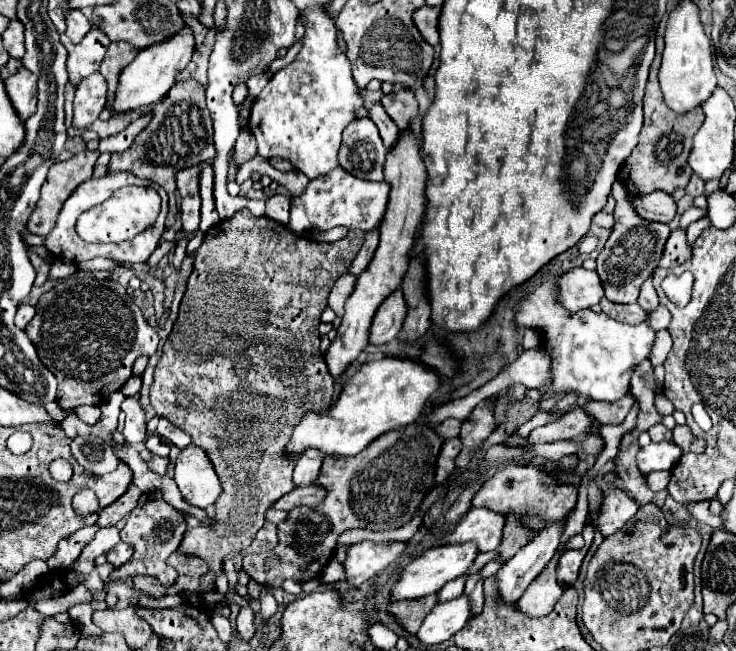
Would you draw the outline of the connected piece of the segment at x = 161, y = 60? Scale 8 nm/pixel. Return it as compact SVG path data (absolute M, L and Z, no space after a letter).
M188 25L184 29L180 29L176 35L172 35L168 41L142 49L136 55L136 59L128 67L122 69L112 105L102 109L99 115L100 121L108 121L116 115L124 115L124 113L130 113L130 111L136 111L140 107L160 101L174 85L176 75L188 65L188 61L192 59L192 53L194 53L194 37L192 37L192 31Z

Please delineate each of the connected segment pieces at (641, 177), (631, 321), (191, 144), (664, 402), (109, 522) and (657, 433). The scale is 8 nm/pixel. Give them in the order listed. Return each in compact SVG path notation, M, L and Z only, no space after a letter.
M656 43L656 57L650 67L650 77L646 85L646 95L644 95L644 127L640 133L640 143L634 147L630 157L624 163L624 169L618 173L618 181L624 177L624 187L628 189L630 195L640 197L648 195L652 191L666 191L672 193L676 187L686 187L692 175L692 169L688 167L686 159L692 149L692 137L700 129L704 121L702 107L696 107L694 111L686 115L676 115L670 111L664 101L662 101L662 91L658 85L658 67L660 67L660 55L662 55L664 43Z
M602 299L600 307L606 315L628 325L638 325L646 319L646 311L640 305L618 305L618 303L610 303L608 299Z
M194 79L180 81L172 87L172 93L166 95L160 103L154 107L154 117L150 125L134 139L130 149L122 153L112 153L108 163L108 173L112 171L128 171L134 173L140 179L148 179L164 187L168 193L168 217L166 225L170 227L174 223L174 217L178 213L178 199L176 199L176 181L174 173L192 167L202 165L206 161L214 159L214 141L210 137L210 111L206 109L206 93L200 83Z
M664 393L656 395L656 399L654 399L654 407L656 407L656 411L658 411L660 415L672 415L672 413L674 413L674 405L666 399Z
M132 485L124 497L120 497L120 499L117 499L112 505L106 507L106 509L100 509L100 513L98 513L100 517L98 517L96 525L99 528L115 526L118 521L130 514L134 507L136 507L140 495L142 495L140 489Z
M658 423L658 425L650 427L650 429L648 429L648 433L650 433L652 441L666 441L666 439L672 439L672 431L670 431L670 429L666 429L662 423Z

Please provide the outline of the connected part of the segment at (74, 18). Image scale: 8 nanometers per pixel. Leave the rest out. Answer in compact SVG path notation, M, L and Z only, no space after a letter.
M70 11L70 13L66 13L66 25L68 25L66 27L66 35L70 37L72 43L82 41L82 37L86 35L86 31L90 27L90 25L86 25L86 17L84 17L82 11Z

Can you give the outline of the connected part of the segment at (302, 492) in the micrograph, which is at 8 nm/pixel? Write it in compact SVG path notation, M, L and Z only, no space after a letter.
M314 485L308 487L296 487L294 491L290 491L288 495L280 497L280 501L274 503L274 509L292 509L296 505L318 505L318 501L322 501L326 497L326 491Z

